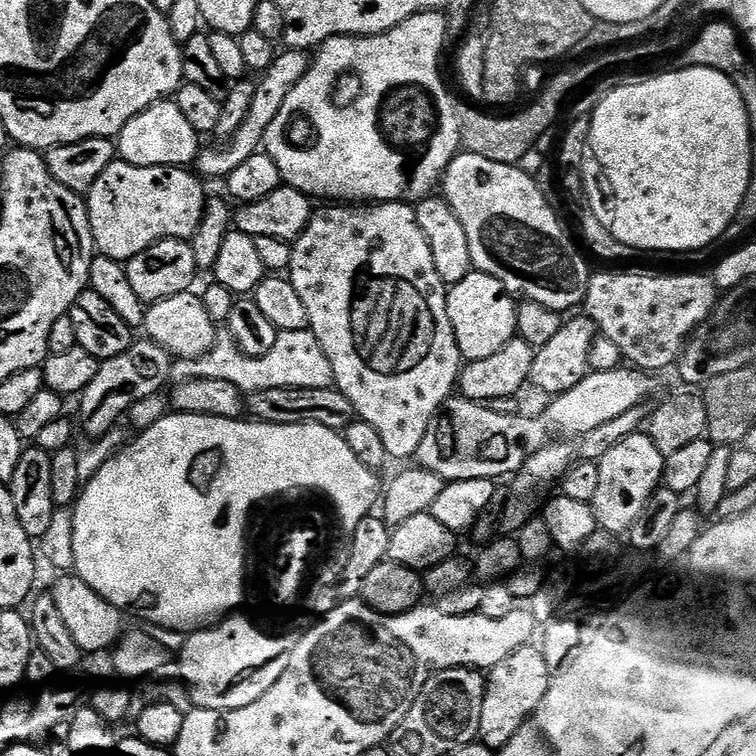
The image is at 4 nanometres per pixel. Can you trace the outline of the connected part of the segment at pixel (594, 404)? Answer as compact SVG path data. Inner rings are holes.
M621 366L605 372L589 371L570 390L555 397L544 416L515 416L499 412L499 407L484 402L465 400L456 394L441 404L431 417L428 429L416 448L415 463L437 472L445 482L453 480L491 480L507 472L519 473L525 460L549 439L548 432L558 436L568 433L573 438L602 426L610 418L637 407L651 390L653 377L632 366Z

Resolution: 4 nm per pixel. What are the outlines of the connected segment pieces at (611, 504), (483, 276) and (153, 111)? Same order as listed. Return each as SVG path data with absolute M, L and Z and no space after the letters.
M643 431L624 436L618 446L610 446L598 461L598 490L591 502L597 525L606 532L627 533L630 522L638 518L646 498L661 487L663 479L664 456L649 436Z
M475 270L468 272L462 282L448 288L448 317L454 330L454 338L458 342L458 350L465 361L478 358L490 358L490 354L498 354L506 342L517 339L516 335L516 306L517 301L509 296L502 282L485 272Z
M169 98L151 104L146 110L142 110L142 114L126 122L118 137L118 156L127 164L143 168L179 168L191 165L199 156L202 147L200 140L194 126L190 126L190 121L182 114L182 110L178 110L175 99Z

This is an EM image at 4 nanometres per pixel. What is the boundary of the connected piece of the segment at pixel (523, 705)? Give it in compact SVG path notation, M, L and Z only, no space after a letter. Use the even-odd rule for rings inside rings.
M536 646L514 650L510 658L502 658L498 666L487 669L479 743L493 750L505 748L510 738L514 738L514 734L518 734L518 730L522 730L525 722L536 713L542 698L546 698L553 679L553 669L546 666L546 658L542 658L540 649Z

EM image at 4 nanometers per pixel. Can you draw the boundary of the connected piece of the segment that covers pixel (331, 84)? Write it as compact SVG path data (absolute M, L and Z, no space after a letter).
M420 12L416 16L394 26L388 32L377 36L331 36L319 45L314 59L309 63L308 73L286 94L282 106L278 110L274 122L264 135L263 151L274 158L274 166L278 166L280 179L287 187L296 188L309 198L325 196L328 202L360 202L356 200L368 200L364 202L419 202L433 191L432 188L441 183L444 171L448 163L461 151L460 142L460 113L458 103L448 93L444 80L440 77L440 51L444 48L444 35L448 32L449 21L444 21L445 13Z

